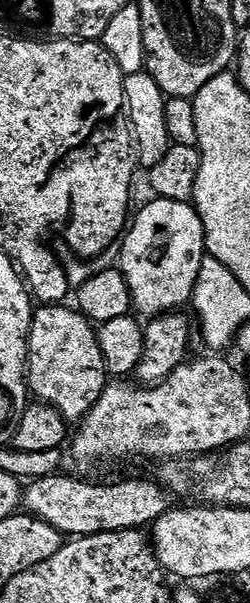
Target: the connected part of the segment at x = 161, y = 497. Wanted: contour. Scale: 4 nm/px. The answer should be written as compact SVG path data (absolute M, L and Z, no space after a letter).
M63 475L30 481L23 493L23 504L30 515L49 522L49 526L63 533L64 537L143 530L169 511L169 493L154 479L123 480L120 484L86 484L83 480Z

